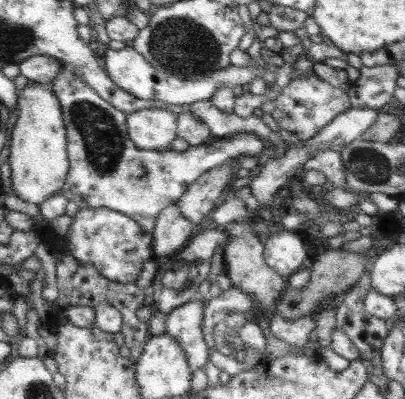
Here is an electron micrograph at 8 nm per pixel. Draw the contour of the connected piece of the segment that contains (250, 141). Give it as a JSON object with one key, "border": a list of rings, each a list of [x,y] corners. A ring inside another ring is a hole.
{"border":[[[63,66],[57,79],[50,85],[50,89],[60,98],[68,133],[71,169],[62,193],[80,208],[107,207],[111,210],[117,210],[118,213],[125,213],[147,233],[154,233],[160,210],[179,200],[184,194],[183,190],[188,188],[193,180],[199,180],[199,177],[202,176],[201,172],[225,163],[228,158],[233,159],[247,154],[258,157],[265,147],[262,140],[254,134],[237,133],[222,138],[211,138],[203,144],[188,146],[182,152],[171,148],[160,151],[143,150],[129,136],[126,112],[119,110],[111,102],[103,99],[85,79],[81,79],[81,75],[73,67]]]}

